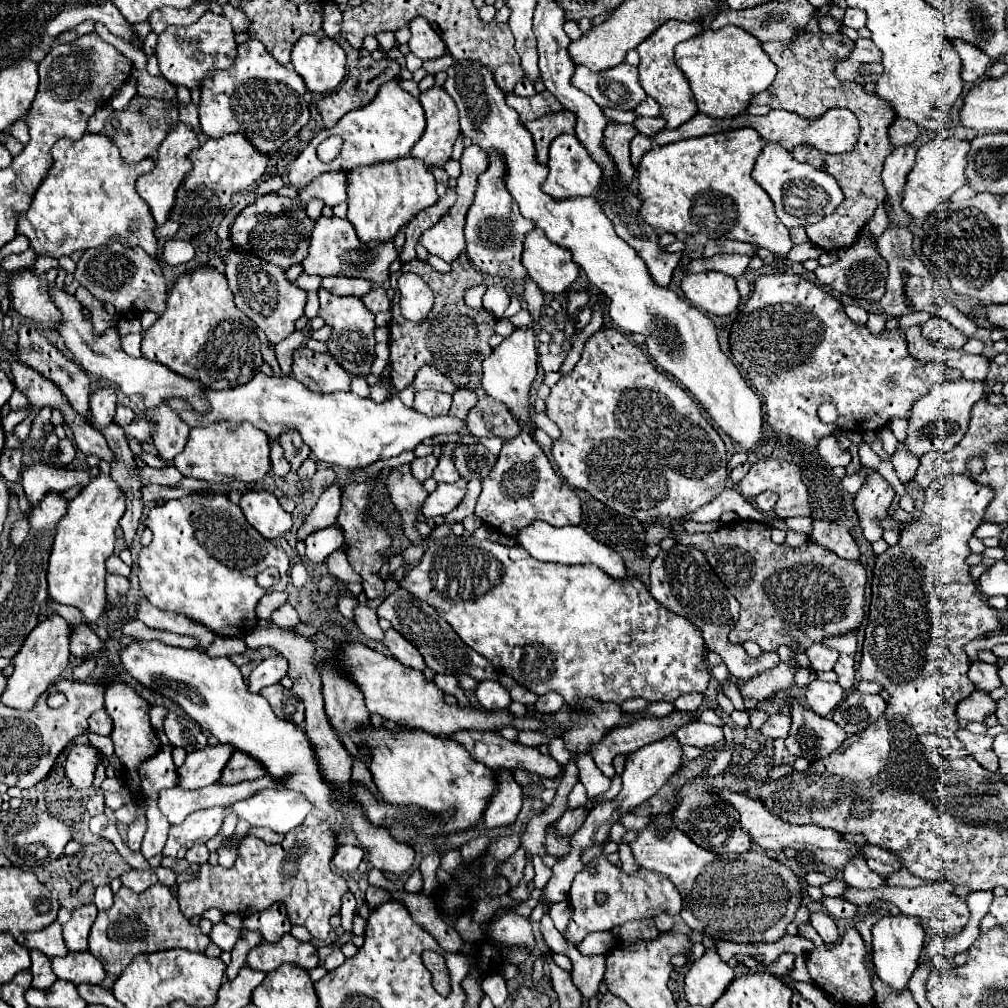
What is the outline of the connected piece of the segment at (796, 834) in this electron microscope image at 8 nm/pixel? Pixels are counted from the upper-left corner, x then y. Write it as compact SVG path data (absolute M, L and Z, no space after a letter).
M729 789L717 791L717 793L721 797L727 797L727 801L731 801L731 805L735 805L735 809L739 809L743 829L751 835L753 843L757 843L763 849L769 849L775 853L781 853L781 849L785 849L785 847L791 847L795 851L809 851L817 859L817 863L823 863L833 869L843 869L843 861L847 861L847 857L851 857L851 853L855 853L855 849L851 849L851 845L843 845L843 841L839 841L841 835L835 833L833 829L819 829L817 825L783 823L779 817L773 817L759 799L751 799L741 793L733 793Z

